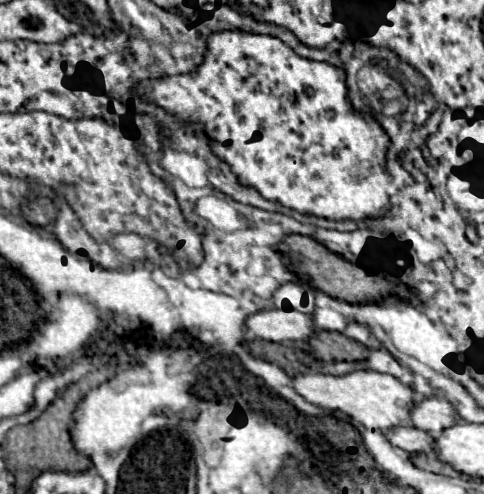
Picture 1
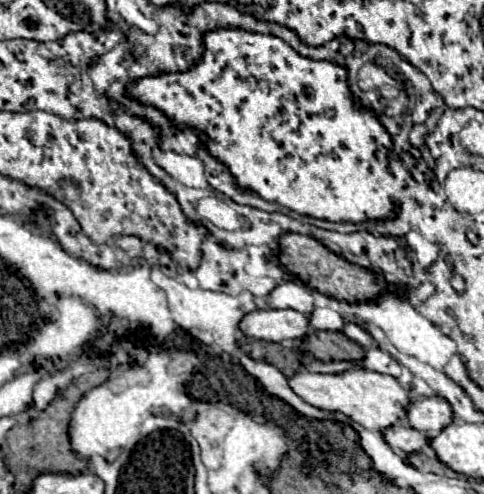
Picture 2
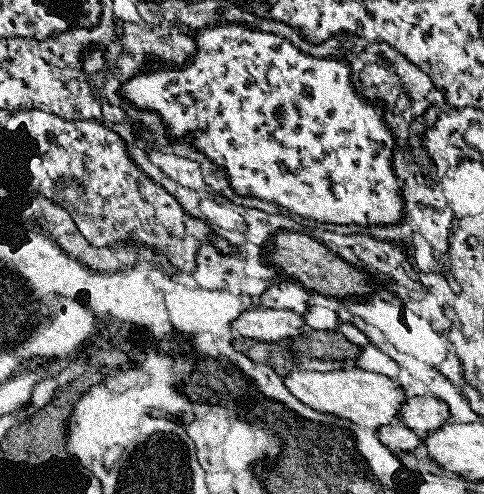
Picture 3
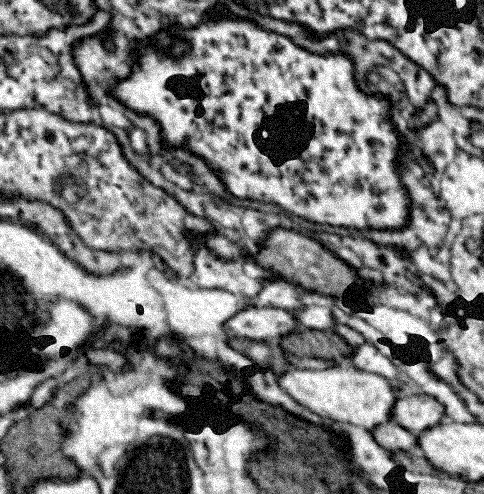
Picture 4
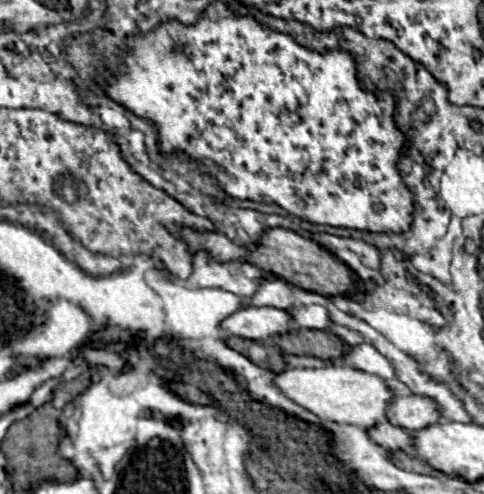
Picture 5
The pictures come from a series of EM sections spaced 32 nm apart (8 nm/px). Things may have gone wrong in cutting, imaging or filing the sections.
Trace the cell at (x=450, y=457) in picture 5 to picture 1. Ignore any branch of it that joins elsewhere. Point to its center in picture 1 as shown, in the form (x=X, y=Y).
(x=480, y=450)

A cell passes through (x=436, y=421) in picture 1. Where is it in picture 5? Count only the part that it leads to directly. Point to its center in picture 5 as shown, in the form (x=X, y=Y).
(x=411, y=412)

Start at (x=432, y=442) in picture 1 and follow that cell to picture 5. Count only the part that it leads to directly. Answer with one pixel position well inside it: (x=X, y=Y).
(x=385, y=434)

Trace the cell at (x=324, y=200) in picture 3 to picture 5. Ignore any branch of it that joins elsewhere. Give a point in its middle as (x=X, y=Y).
(x=273, y=122)

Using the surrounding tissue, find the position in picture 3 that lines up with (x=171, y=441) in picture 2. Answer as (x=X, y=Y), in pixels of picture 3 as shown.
(x=171, y=441)

